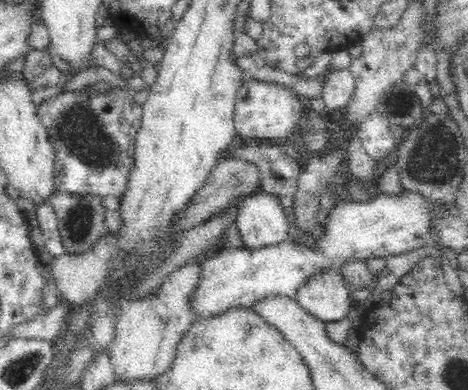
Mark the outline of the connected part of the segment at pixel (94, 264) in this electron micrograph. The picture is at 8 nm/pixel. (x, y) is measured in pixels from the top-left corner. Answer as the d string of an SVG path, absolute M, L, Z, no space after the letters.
M112 234L106 238L100 239L89 251L80 254L68 255L64 253L57 259L50 259L46 256L44 249L37 249L37 255L40 263L52 266L52 277L56 279L56 285L62 292L61 298L70 303L75 309L78 306L86 303L104 283L104 280L109 276L110 256L116 248L116 239Z

